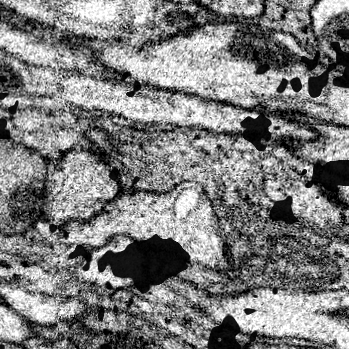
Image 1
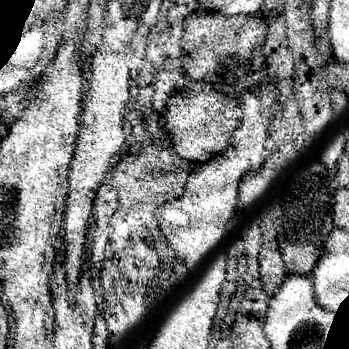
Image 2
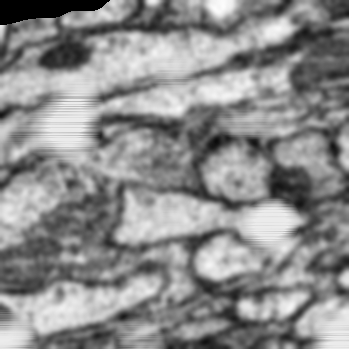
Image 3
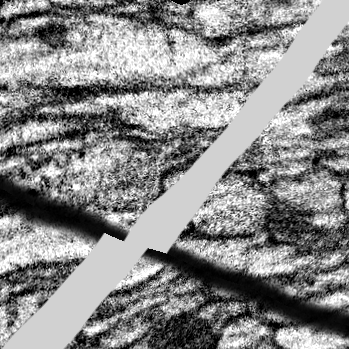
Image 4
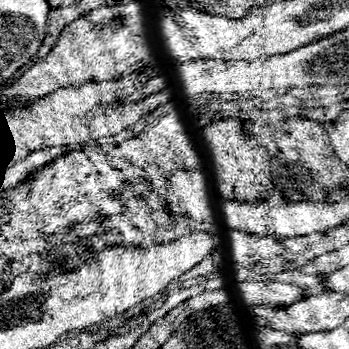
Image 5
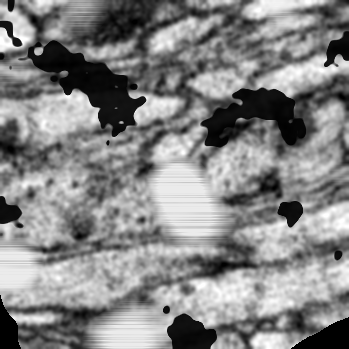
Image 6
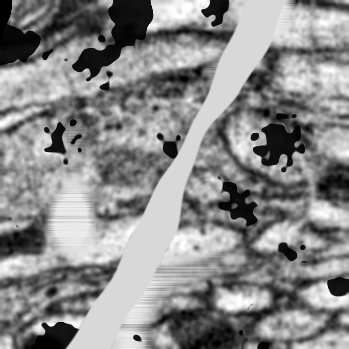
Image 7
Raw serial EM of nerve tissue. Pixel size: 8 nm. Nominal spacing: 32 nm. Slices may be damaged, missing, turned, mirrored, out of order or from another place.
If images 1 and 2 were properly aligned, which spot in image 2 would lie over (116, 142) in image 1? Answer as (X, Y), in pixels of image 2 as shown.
(149, 137)

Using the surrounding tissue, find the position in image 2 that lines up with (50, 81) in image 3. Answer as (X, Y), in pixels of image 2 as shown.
(28, 232)

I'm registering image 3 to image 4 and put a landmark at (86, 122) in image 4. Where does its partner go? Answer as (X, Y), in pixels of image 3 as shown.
(103, 120)

